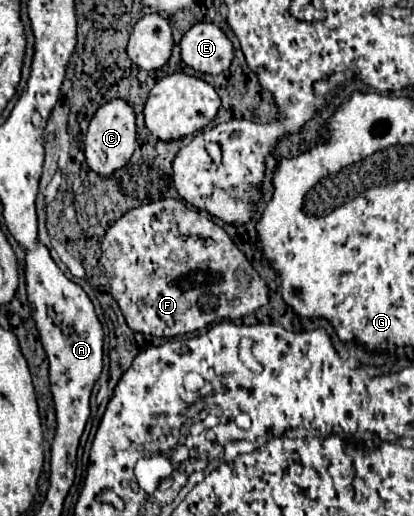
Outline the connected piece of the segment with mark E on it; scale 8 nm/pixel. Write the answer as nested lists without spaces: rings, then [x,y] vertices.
[[[212,22],[194,24],[180,42],[182,60],[190,68],[208,74],[220,74],[230,68],[234,46],[228,36]]]

